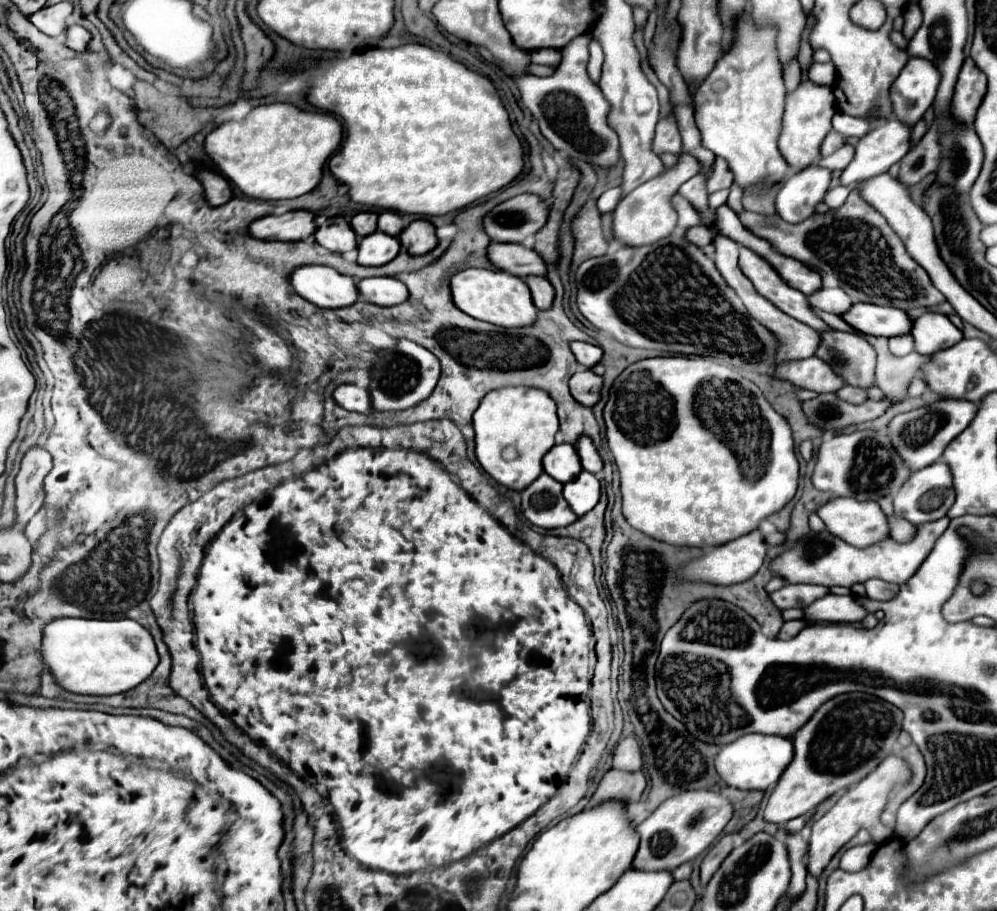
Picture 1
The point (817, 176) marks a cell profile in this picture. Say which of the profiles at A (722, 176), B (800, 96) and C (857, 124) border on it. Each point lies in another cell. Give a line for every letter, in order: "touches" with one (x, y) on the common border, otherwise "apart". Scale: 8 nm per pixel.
A: apart
B: touches (804, 168)
C: apart

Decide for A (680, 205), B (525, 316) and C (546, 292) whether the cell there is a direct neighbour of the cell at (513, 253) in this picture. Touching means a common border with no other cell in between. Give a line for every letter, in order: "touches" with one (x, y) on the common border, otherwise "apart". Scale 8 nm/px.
A: apart
B: touches (512, 274)
C: touches (536, 275)

